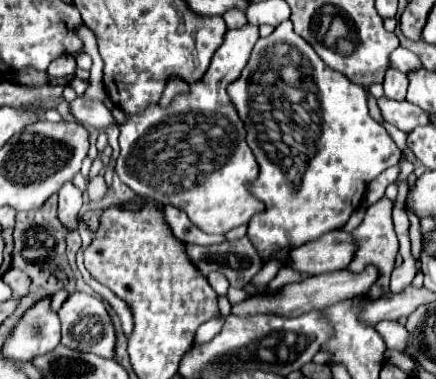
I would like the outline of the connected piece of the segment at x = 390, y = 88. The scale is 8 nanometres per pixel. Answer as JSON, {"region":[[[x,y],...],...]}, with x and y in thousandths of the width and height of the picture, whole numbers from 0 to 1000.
{"region":[[[888,182],[883,208],[878,208],[878,235],[883,235],[883,256],[924,266],[929,240],[933,240],[933,198],[911,182]]]}

